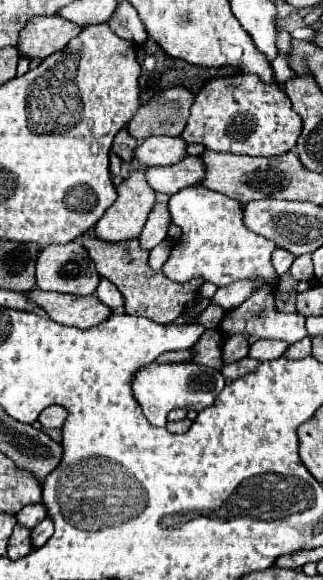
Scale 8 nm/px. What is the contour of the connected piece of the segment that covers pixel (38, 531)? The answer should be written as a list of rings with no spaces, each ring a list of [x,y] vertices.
[[[47,516],[41,524],[37,524],[33,530],[31,530],[31,540],[33,540],[33,548],[39,548],[43,546],[51,536],[53,536],[53,520]]]

